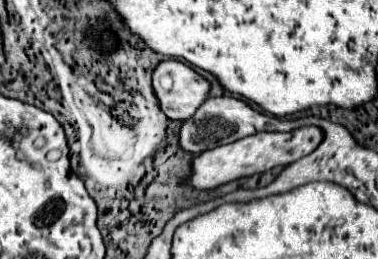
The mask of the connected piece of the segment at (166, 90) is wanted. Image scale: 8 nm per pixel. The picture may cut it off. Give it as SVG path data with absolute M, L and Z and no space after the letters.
M165 60L153 72L153 88L167 118L185 120L209 98L211 84L191 66L179 60Z

